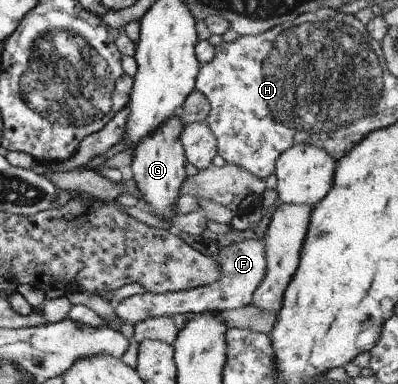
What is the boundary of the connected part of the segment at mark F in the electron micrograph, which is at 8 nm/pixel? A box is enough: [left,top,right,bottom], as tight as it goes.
[115,239,266,326]

